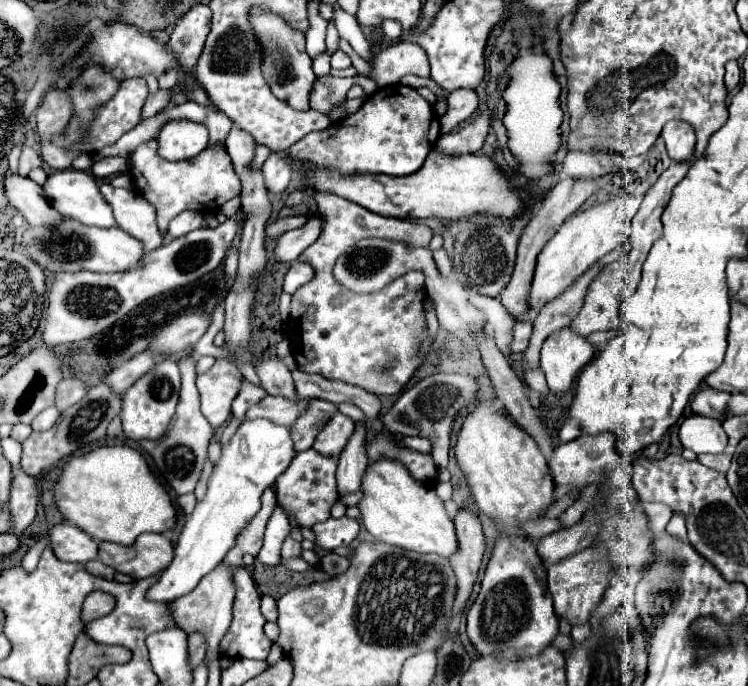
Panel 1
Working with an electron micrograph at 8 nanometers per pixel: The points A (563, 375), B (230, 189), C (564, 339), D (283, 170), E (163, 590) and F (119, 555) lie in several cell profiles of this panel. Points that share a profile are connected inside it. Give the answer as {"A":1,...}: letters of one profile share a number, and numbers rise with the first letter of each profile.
{"A":1,"B":2,"C":1,"D":3,"E":4,"F":5}

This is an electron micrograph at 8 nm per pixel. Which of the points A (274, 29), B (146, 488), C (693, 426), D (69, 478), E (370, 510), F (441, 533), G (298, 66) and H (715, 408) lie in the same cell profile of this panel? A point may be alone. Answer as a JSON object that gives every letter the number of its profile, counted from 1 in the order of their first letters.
{"A":1,"B":2,"C":3,"D":2,"E":4,"F":4,"G":1,"H":5}

